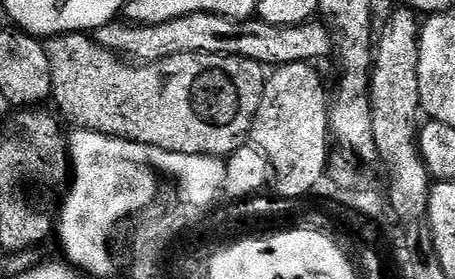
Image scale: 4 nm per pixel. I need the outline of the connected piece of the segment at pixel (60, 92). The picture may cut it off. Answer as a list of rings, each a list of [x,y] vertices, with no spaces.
[[[87,32],[83,33],[59,33],[56,37],[47,38],[44,41],[44,50],[50,59],[50,79],[52,80],[51,100],[56,101],[60,108],[59,116],[69,126],[76,129],[89,129],[102,135],[121,137],[131,141],[133,145],[149,145],[158,147],[161,154],[166,152],[177,152],[180,155],[198,155],[199,157],[217,157],[227,159],[233,152],[249,140],[254,115],[258,111],[258,103],[262,103],[264,94],[264,82],[266,80],[265,66],[259,65],[257,61],[251,61],[245,57],[227,57],[221,53],[183,53],[182,55],[170,55],[161,61],[155,61],[149,65],[129,63],[119,53],[112,53],[106,47],[97,44],[95,38]]]

